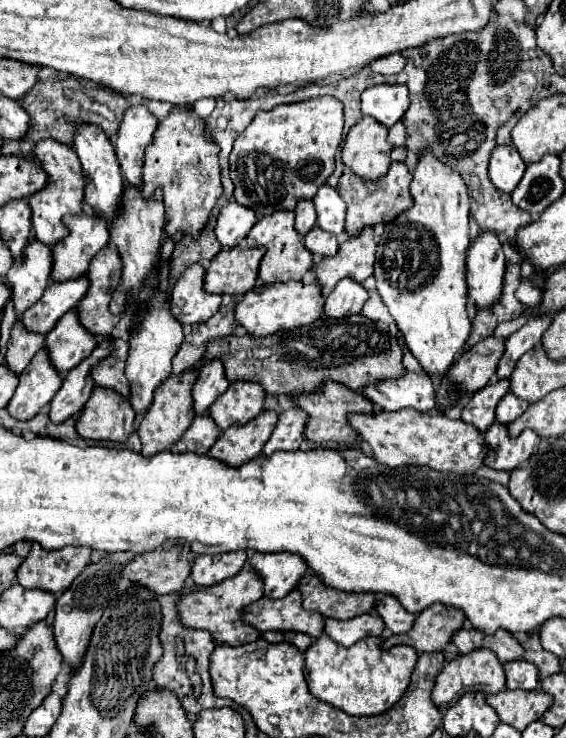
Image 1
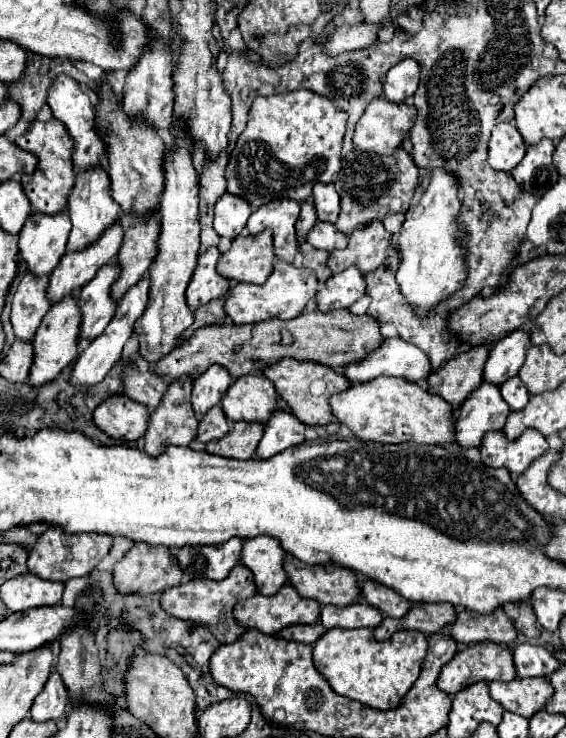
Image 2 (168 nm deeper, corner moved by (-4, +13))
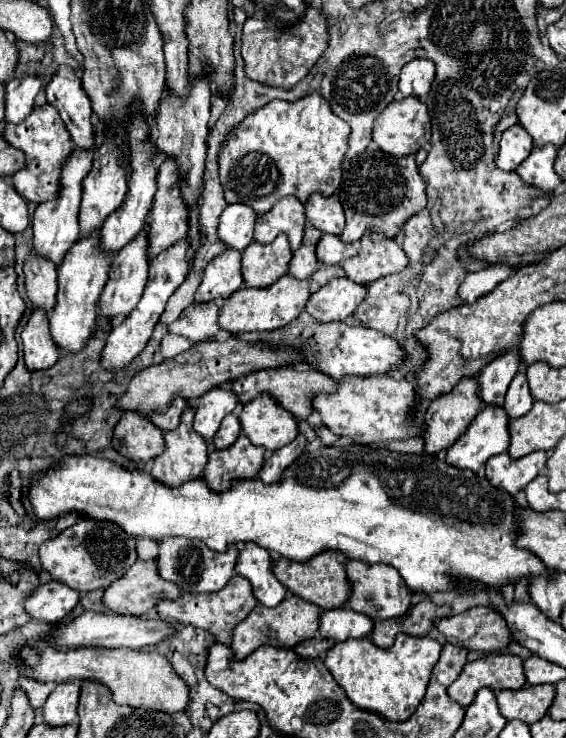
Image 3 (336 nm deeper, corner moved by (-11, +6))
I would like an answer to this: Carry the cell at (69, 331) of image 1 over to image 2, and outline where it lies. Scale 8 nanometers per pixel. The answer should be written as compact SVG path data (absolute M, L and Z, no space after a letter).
M111 262L107 266L103 266L97 276L85 284L79 290L79 308L81 308L81 330L79 336L85 340L93 340L97 338L107 324L111 322L117 302L109 296L109 288L117 278L117 262Z

